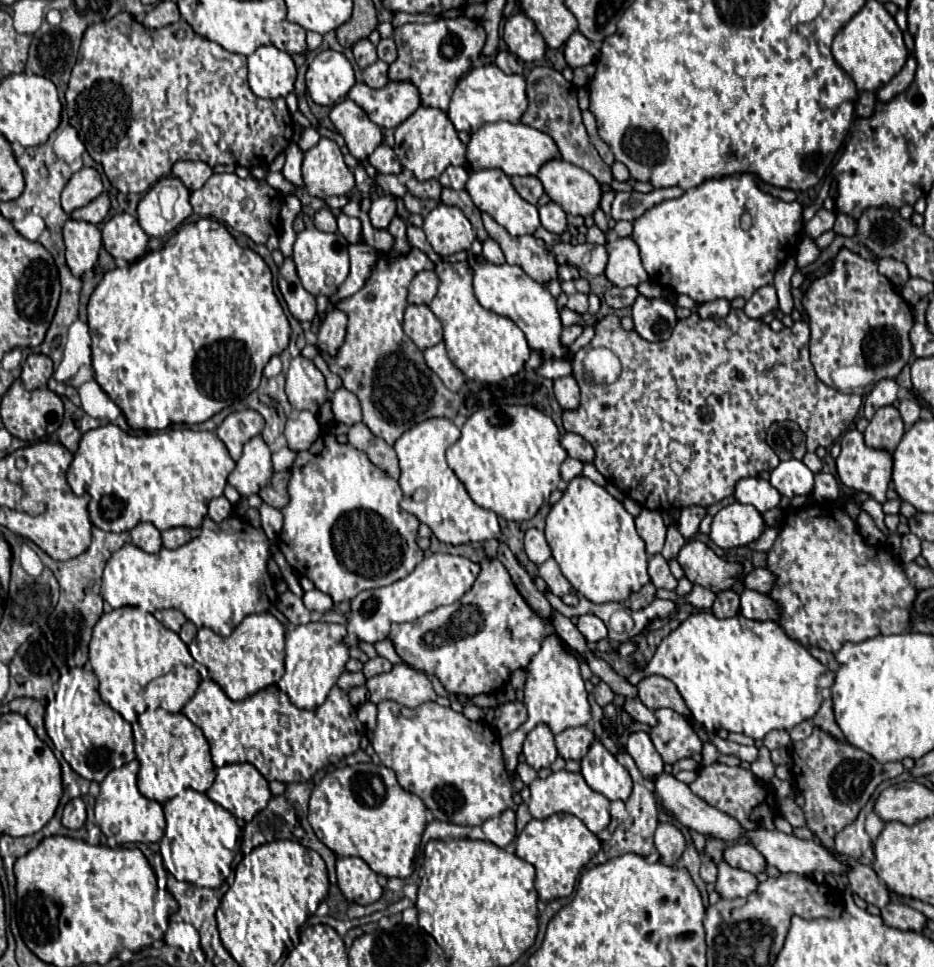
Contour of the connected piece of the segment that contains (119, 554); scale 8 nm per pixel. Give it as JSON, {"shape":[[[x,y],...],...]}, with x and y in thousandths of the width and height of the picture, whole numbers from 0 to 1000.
{"shape":[[[247,532],[239,540],[228,540],[224,534],[219,534],[215,554],[202,558],[194,567],[172,567],[168,573],[157,573],[142,563],[134,563],[132,567],[127,567],[112,585],[108,616],[112,623],[117,623],[119,629],[149,627],[162,635],[166,631],[187,629],[194,631],[200,641],[204,641],[211,649],[219,647],[234,658],[245,658],[262,637],[286,633],[288,627],[294,623],[294,606],[286,592],[290,563],[292,560],[284,554],[279,546],[269,544],[269,540],[256,532]]]}

